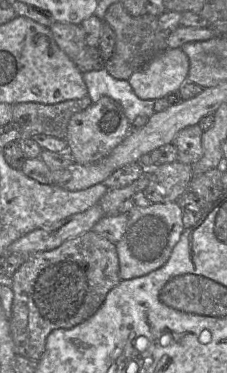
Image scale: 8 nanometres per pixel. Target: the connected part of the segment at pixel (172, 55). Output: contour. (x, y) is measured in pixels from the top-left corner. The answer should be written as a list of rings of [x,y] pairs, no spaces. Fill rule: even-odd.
[[[166,48],[127,81],[138,98],[154,101],[177,91],[188,70],[189,60],[181,48]]]

